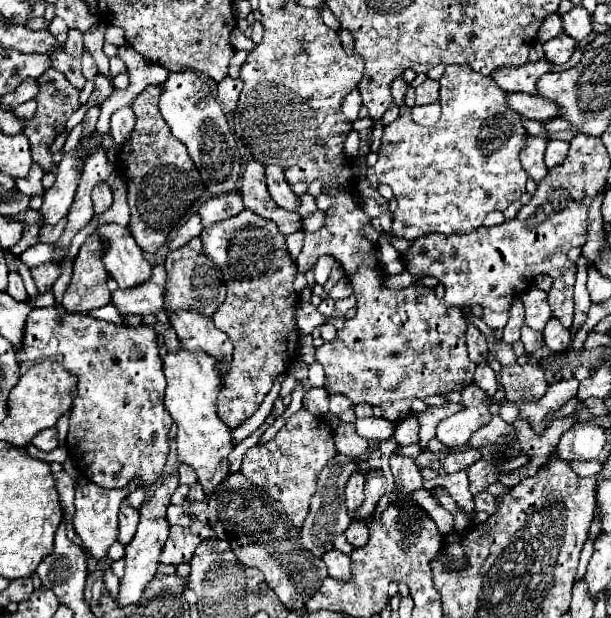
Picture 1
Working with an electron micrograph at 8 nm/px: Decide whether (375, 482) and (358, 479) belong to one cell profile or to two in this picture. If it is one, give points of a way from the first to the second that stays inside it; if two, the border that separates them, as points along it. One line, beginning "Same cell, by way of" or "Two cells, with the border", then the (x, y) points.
Two cells, with the border (351, 512), (357, 511), (362, 506), (362, 503), (365, 501), (365, 476)

